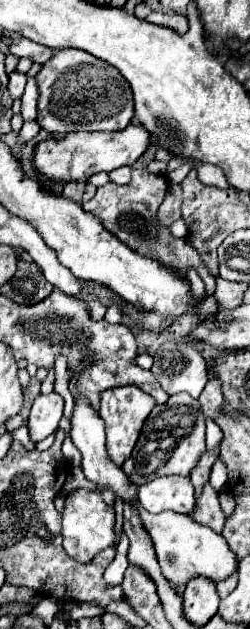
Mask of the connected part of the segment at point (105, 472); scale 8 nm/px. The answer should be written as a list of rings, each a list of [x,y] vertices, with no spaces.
[[[76,397],[76,407],[74,407],[74,415],[72,415],[72,429],[70,429],[70,437],[74,441],[74,445],[80,449],[82,453],[82,463],[84,463],[84,475],[88,481],[92,481],[94,485],[98,485],[100,491],[104,491],[106,487],[120,497],[124,503],[134,505],[134,483],[130,483],[130,479],[126,477],[126,473],[116,467],[108,455],[106,455],[106,433],[104,433],[104,421],[96,415],[94,409],[90,409],[90,403],[86,401],[86,397]]]

